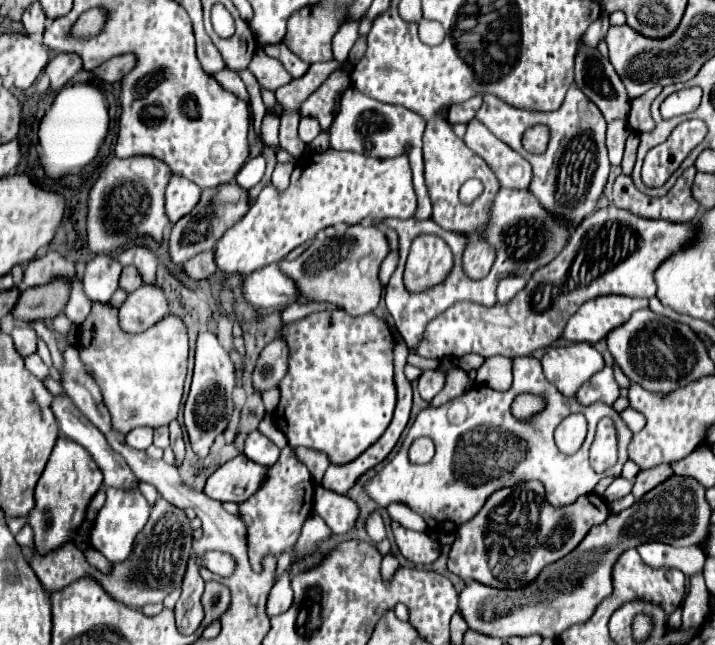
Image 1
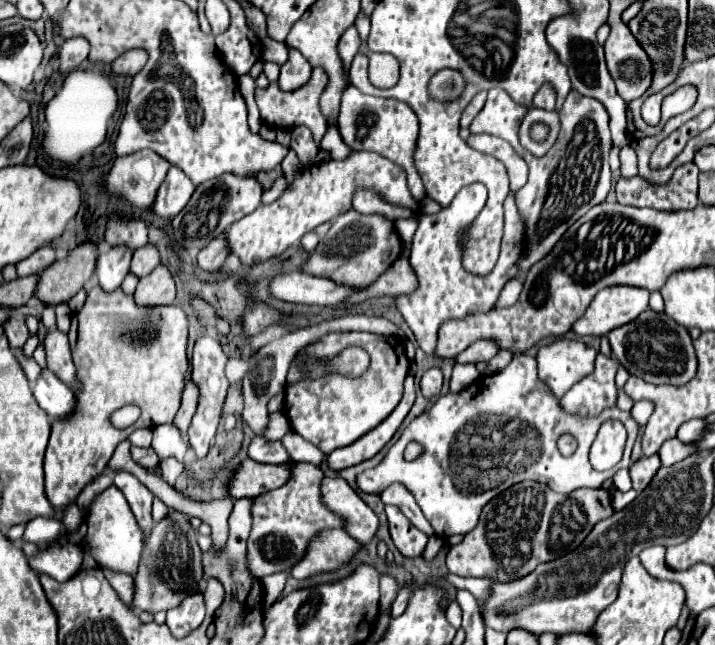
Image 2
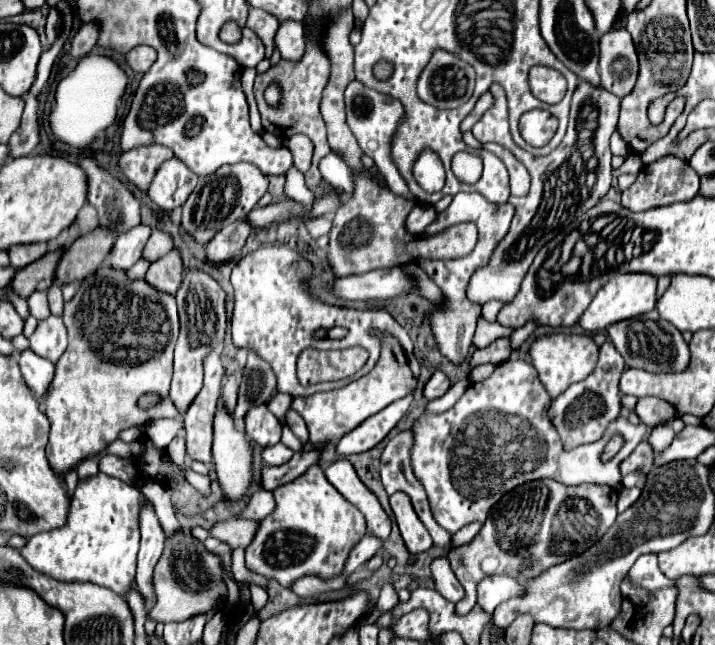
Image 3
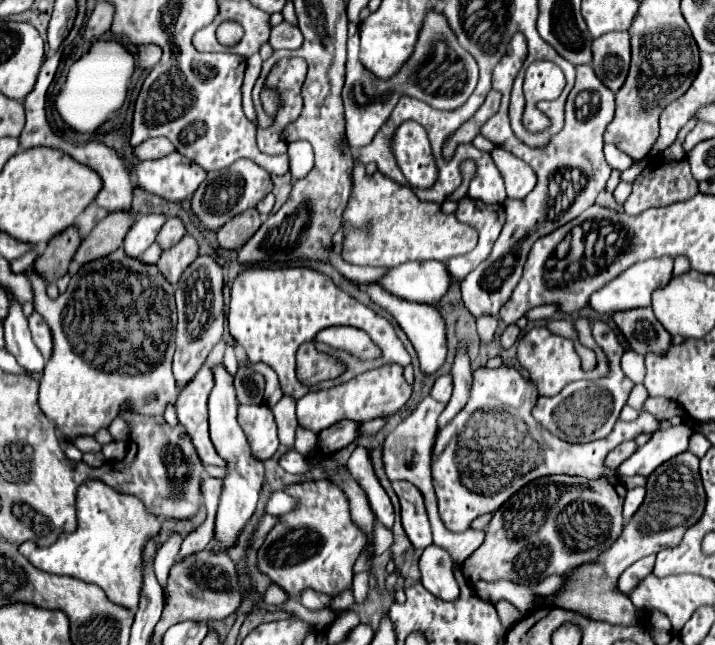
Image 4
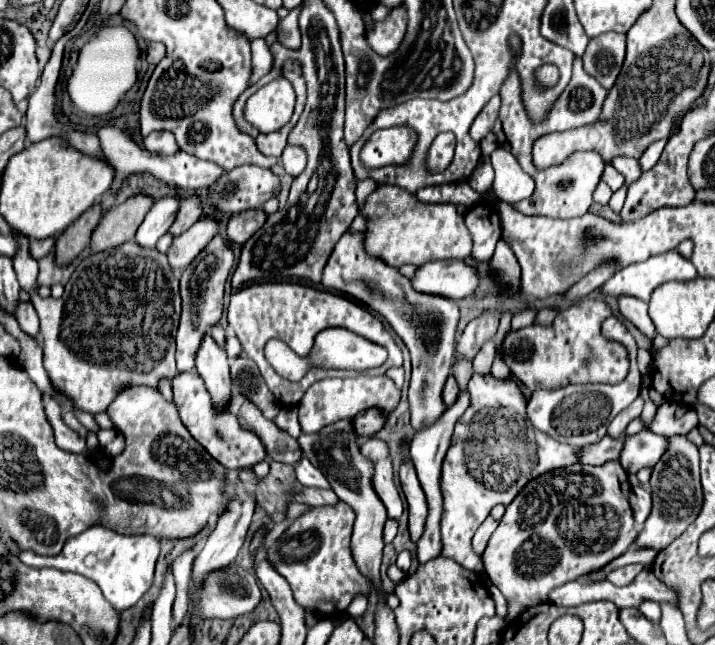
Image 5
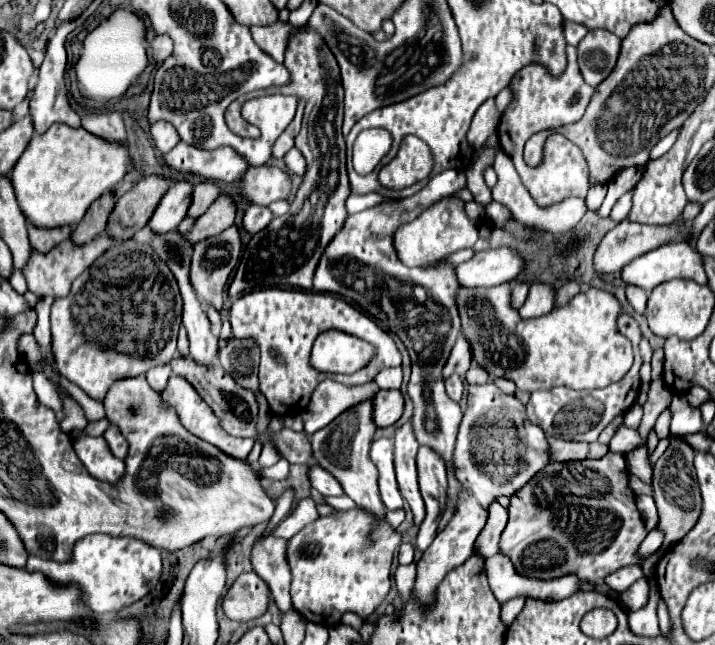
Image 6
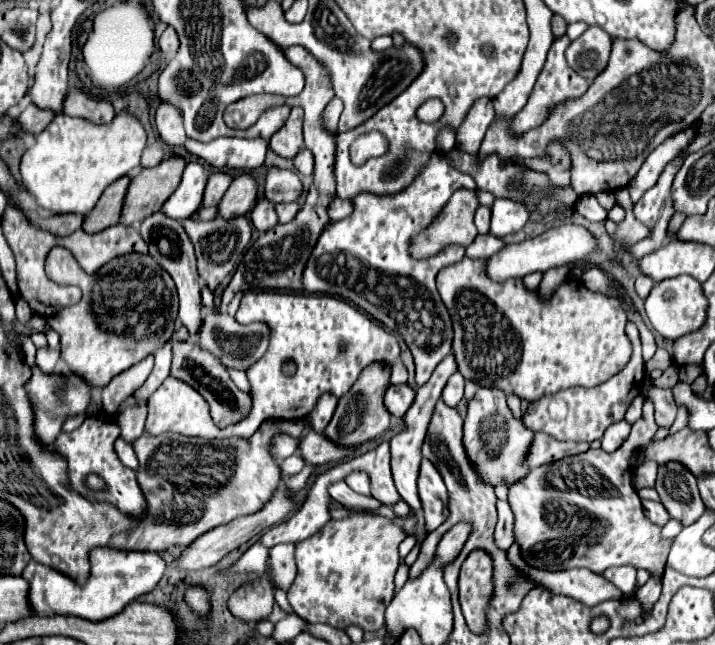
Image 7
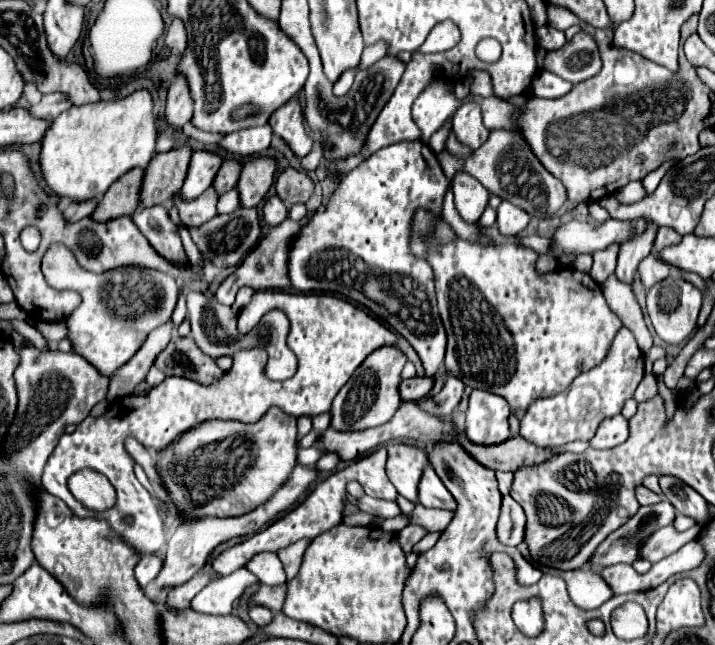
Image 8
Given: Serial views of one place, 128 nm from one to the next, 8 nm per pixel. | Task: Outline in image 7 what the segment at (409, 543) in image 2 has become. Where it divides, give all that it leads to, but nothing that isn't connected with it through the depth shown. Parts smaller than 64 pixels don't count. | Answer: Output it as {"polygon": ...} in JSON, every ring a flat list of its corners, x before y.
{"polygon":[[448,354,434,370,432,378,428,380,428,384,420,386,416,390,416,400,414,404,410,406,410,410,406,412,404,416,404,428,402,432,398,432,392,440,390,440,390,452,392,452,392,476,394,476,394,484,398,488,398,494,402,496,404,502,408,502,408,506,414,510,414,512,420,512,420,498,418,498,418,490,416,490,416,480,418,480,418,470,420,470,420,460,422,460,422,454,420,454,420,448,422,448,422,442,424,442,424,436,426,436,426,430,428,430,428,420,432,418,432,408,436,406,440,394,442,394,442,388,446,384,446,380,456,372,456,360,452,354]]}

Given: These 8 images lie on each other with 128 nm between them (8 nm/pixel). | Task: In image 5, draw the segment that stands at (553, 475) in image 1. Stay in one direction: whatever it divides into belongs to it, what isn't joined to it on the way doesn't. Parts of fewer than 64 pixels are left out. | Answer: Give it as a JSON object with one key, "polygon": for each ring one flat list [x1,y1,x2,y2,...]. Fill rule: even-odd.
{"polygon":[[474,374,468,382,468,392,470,392,470,406,462,414,462,418,456,424,454,436,452,436,452,446,444,458,442,466,442,496,444,496,444,514,442,514,442,552,440,556,452,558,458,564,466,566,468,570,482,572,482,560,472,552,472,538,478,530,478,526,486,520,490,510,496,504,510,504,516,494,536,476,564,468,570,464,576,464,576,446,560,444,552,440,548,434,540,442,536,442,534,428,526,416,526,398,516,384,514,378,510,380,494,380,492,374,482,376],[664,402,658,408,658,414,650,426,650,430,654,434,662,434,662,436,672,436,672,434,688,434,692,428,698,426,698,416,694,410,686,410,682,414,682,418,676,416,676,404,672,402]]}

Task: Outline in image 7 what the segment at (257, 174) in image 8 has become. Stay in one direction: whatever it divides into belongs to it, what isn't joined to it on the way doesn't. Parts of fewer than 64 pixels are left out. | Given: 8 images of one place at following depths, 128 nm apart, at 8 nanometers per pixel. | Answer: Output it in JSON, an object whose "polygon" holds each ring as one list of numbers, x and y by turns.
{"polygon":[[248,172,236,176,234,182,230,184,230,188,226,190,222,202,218,204,220,216,230,220,232,216,236,218,236,216,246,214,256,204,256,196,258,196,256,178,252,174,248,174]]}

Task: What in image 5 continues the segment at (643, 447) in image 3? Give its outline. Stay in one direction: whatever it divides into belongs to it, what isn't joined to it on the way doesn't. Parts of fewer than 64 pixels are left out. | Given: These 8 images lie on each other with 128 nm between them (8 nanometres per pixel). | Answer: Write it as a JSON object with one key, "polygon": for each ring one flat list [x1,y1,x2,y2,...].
{"polygon":[[604,436,600,442,590,444,578,452,578,460,584,464,604,464,608,460,616,460,622,450,622,438,614,440,610,436]]}

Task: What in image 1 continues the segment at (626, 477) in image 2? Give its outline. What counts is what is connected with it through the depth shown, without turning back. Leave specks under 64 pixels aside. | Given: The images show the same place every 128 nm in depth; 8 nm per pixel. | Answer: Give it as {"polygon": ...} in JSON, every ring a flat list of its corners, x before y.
{"polygon":[[618,476,618,478,608,486,608,490,606,490,608,498,606,498,606,500,608,500,608,502,612,502,612,500,618,500,618,498,624,498,626,494,630,494,632,486,634,486,634,482,632,482,632,480,626,480,626,478]]}

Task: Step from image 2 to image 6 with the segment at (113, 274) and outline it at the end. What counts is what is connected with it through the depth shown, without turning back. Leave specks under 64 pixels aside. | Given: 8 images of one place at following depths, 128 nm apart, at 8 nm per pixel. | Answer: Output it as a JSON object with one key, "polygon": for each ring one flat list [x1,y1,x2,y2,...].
{"polygon":[[186,180,174,182,166,196,160,200,152,220,148,222,148,228,158,234,178,228,178,224,188,214,188,204,192,204,192,188,194,186]]}

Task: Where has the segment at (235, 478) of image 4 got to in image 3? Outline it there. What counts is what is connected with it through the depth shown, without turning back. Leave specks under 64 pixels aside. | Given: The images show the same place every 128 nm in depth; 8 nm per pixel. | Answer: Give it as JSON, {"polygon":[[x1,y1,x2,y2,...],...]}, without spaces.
{"polygon":[[218,402,218,410,214,416,214,446,212,446,214,462,216,462,216,474,218,474,218,484,224,492,224,500,238,502,244,498,248,492,250,484,254,482,254,472,252,472,252,444,246,438,246,432,236,432,234,426,234,414,228,412,222,404]]}

